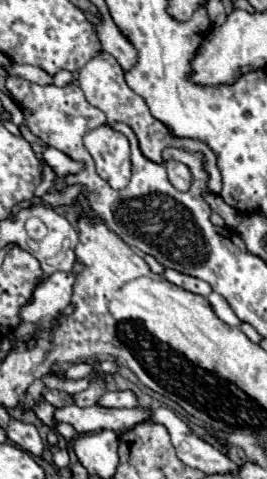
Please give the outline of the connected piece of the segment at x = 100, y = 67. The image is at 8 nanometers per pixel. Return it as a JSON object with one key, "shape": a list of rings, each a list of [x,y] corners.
{"shape":[[[101,52],[99,56],[95,56],[93,60],[89,60],[89,64],[85,64],[81,70],[79,70],[79,88],[83,90],[87,102],[99,110],[105,112],[107,120],[115,120],[115,122],[125,122],[133,132],[135,136],[139,138],[139,146],[141,146],[141,152],[153,160],[153,162],[163,162],[161,158],[161,152],[165,148],[181,148],[181,150],[187,150],[187,152],[201,152],[203,154],[203,164],[205,164],[205,172],[209,174],[209,182],[207,182],[207,188],[213,192],[213,194],[219,194],[221,192],[221,174],[217,170],[217,158],[215,154],[209,150],[209,146],[205,142],[199,142],[199,140],[177,140],[173,138],[173,134],[167,130],[167,126],[163,126],[157,118],[151,116],[145,100],[141,100],[141,96],[137,96],[127,84],[125,84],[125,78],[123,78],[123,70],[119,66],[119,62],[107,54],[107,52]]]}

